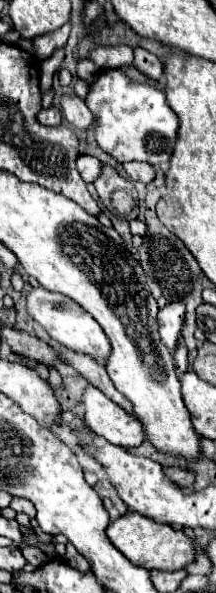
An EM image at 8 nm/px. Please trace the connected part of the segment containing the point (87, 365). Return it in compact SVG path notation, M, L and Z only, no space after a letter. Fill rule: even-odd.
M60 348L62 354L64 354L64 360L78 372L82 374L92 386L96 386L100 392L104 392L112 402L116 402L118 406L122 406L130 416L136 418L134 414L134 406L114 388L114 384L108 380L108 374L104 370L104 366L100 366L96 360L92 360L90 356L86 354L76 354L72 350L66 350L66 348Z

